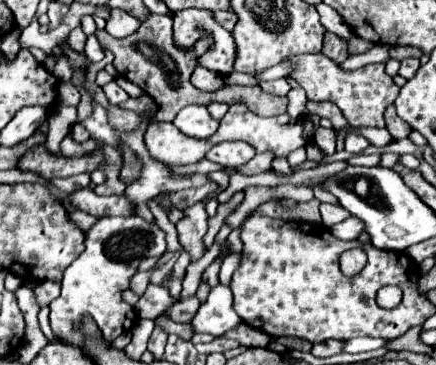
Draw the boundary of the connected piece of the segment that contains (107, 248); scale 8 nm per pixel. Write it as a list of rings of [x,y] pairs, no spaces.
[[[137,214],[99,218],[85,234],[85,252],[81,252],[79,258],[65,270],[59,298],[49,304],[49,320],[55,336],[69,342],[71,346],[79,346],[79,342],[83,342],[83,336],[79,334],[79,322],[85,314],[95,320],[103,332],[103,338],[109,342],[131,330],[137,322],[137,314],[135,308],[121,298],[121,294],[129,288],[131,278],[145,258],[159,258],[165,252],[165,232],[155,222],[147,222]]]

